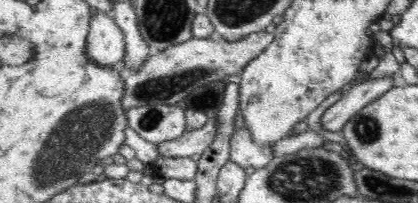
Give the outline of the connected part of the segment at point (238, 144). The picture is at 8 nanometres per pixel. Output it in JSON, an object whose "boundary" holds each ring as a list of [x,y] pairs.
{"boundary":[[[246,127],[237,130],[231,137],[230,158],[243,169],[266,166],[272,160],[272,151],[272,146],[256,145]]]}

